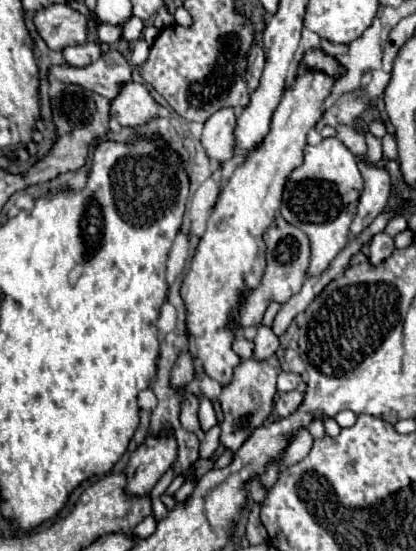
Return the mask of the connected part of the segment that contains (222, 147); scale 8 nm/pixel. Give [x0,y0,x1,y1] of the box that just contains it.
[201,108,237,162]

